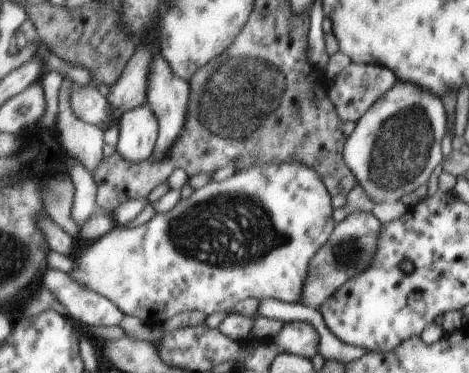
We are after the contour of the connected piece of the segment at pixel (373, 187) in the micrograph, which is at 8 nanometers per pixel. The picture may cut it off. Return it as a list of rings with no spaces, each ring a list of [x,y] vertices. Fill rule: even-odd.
[[[401,83],[391,87],[389,93],[385,93],[354,125],[354,131],[346,139],[342,157],[346,166],[358,180],[357,185],[364,189],[367,197],[377,203],[393,203],[401,199],[403,195],[411,193],[417,187],[426,183],[431,171],[441,164],[443,155],[439,148],[441,137],[445,133],[447,117],[441,100],[431,91],[423,93],[415,85]]]

